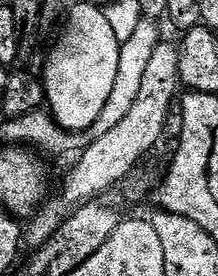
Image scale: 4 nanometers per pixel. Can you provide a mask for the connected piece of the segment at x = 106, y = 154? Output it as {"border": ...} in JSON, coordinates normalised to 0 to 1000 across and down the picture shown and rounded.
{"border":[[[775,141],[743,145],[739,163],[711,170],[688,221],[674,225],[656,304],[601,402],[583,402],[569,431],[528,460],[509,460],[491,489],[413,507],[394,522],[381,551],[358,565],[376,569],[358,576],[353,601],[321,620],[317,645],[280,685],[280,714],[248,710],[193,739],[165,783],[128,804],[128,884],[138,873],[151,895],[183,895],[220,880],[339,761],[450,725],[468,710],[459,699],[491,696],[514,670],[550,674],[573,645],[642,601],[628,594],[734,518],[739,493],[757,482],[757,449],[775,438],[775,406],[803,395],[803,370],[821,351],[812,322],[835,319],[821,272],[826,196],[826,174],[798,152],[789,163]]]}

